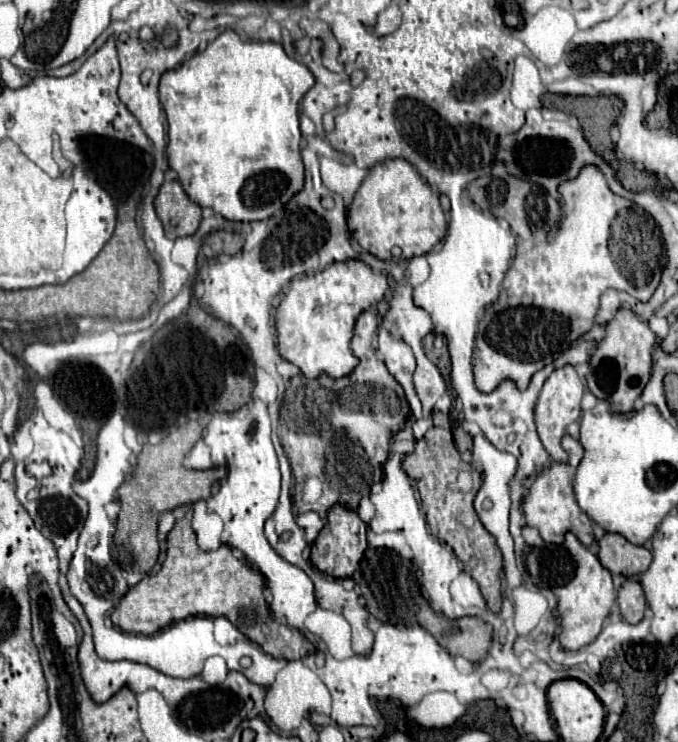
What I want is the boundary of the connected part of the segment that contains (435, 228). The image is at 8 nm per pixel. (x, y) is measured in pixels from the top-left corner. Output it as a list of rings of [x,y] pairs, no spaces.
[[[385,159],[369,169],[365,183],[349,205],[349,233],[357,243],[379,259],[393,259],[391,249],[401,249],[401,261],[415,255],[425,255],[447,233],[445,213],[439,205],[439,195],[423,183],[413,165],[405,159]]]

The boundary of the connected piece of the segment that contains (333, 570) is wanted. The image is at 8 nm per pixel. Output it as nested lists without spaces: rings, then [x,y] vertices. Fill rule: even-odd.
[[[333,505],[327,513],[327,523],[325,527],[319,531],[317,539],[311,545],[311,563],[337,579],[345,579],[351,577],[355,573],[355,569],[359,567],[359,561],[367,549],[367,539],[365,539],[365,531],[367,525],[359,519],[359,515],[353,509],[347,509],[343,505]]]

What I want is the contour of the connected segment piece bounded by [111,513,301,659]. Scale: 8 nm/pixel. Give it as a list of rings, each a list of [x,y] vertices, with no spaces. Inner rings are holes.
[[[191,513],[179,519],[167,537],[167,557],[157,575],[141,579],[127,591],[121,603],[111,613],[113,625],[119,625],[127,633],[153,635],[157,629],[171,621],[181,621],[187,615],[227,617],[247,639],[261,645],[265,653],[283,659],[299,659],[301,649],[293,653],[291,645],[281,637],[279,625],[273,621],[267,601],[263,597],[263,575],[251,569],[249,563],[233,557],[227,545],[219,551],[203,551],[195,541],[191,527]]]

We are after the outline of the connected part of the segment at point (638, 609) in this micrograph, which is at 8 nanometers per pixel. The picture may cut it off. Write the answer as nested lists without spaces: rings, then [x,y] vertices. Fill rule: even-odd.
[[[627,579],[619,587],[617,603],[619,603],[619,609],[621,609],[621,617],[627,623],[639,623],[643,619],[643,611],[647,607],[641,583],[637,579]]]

